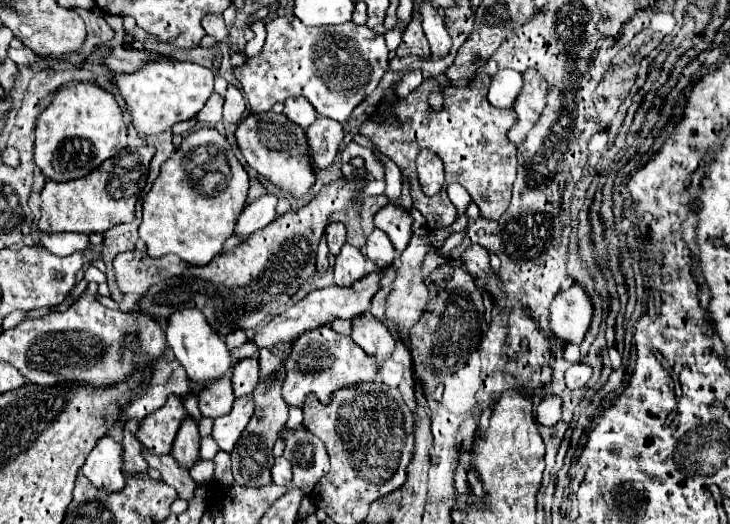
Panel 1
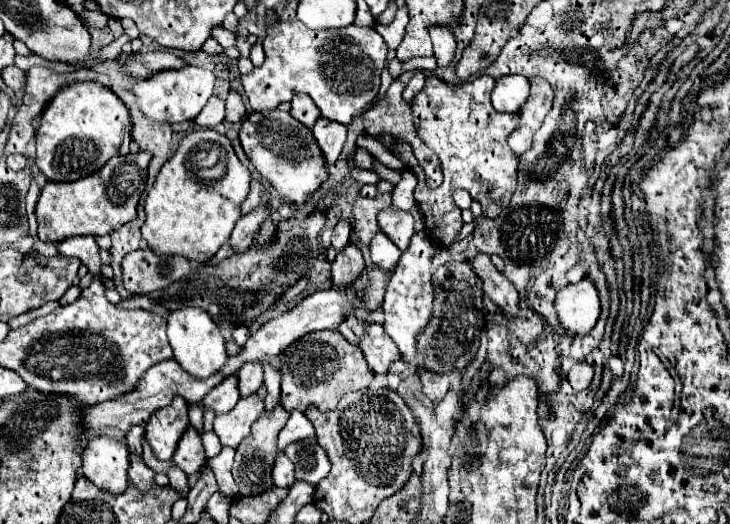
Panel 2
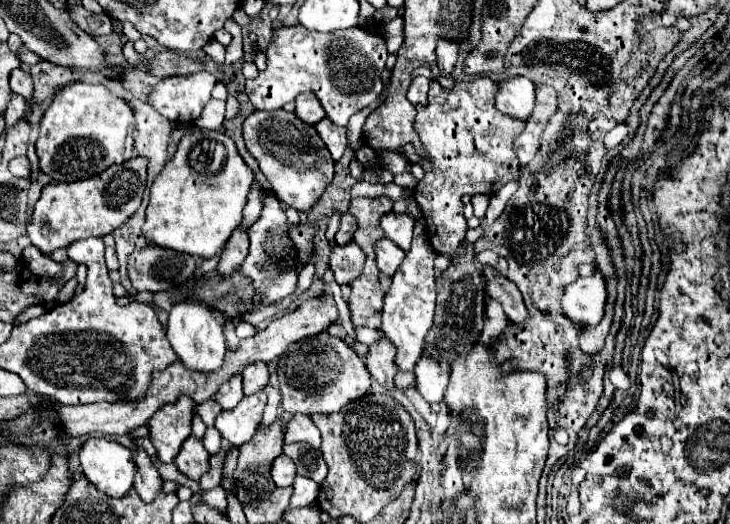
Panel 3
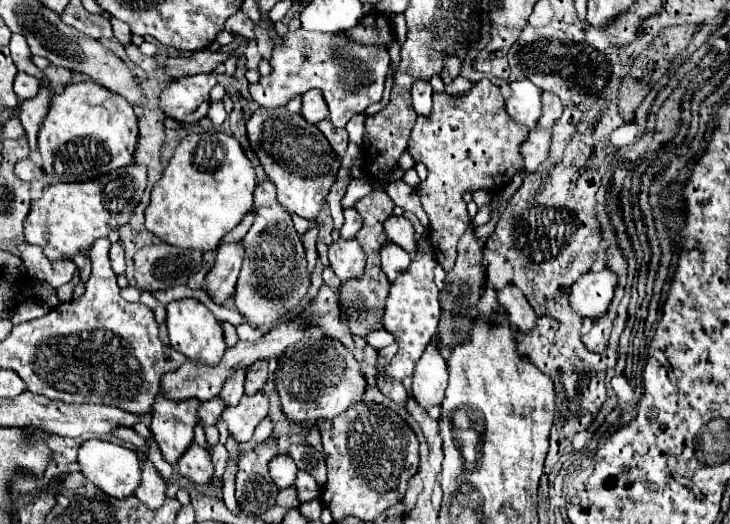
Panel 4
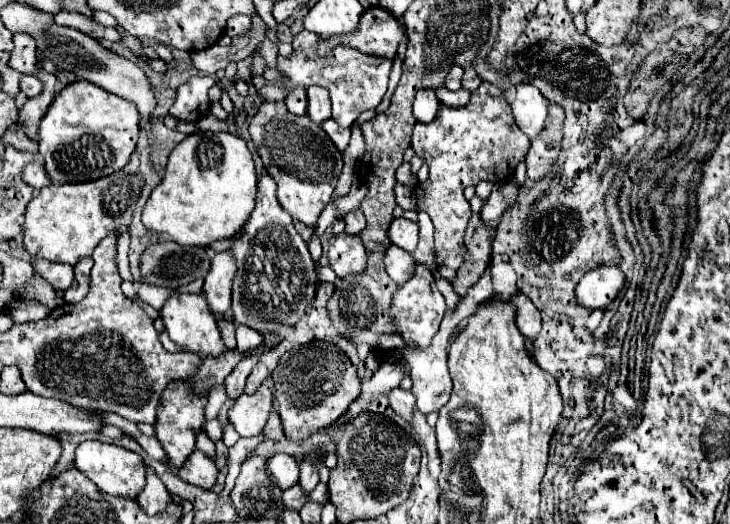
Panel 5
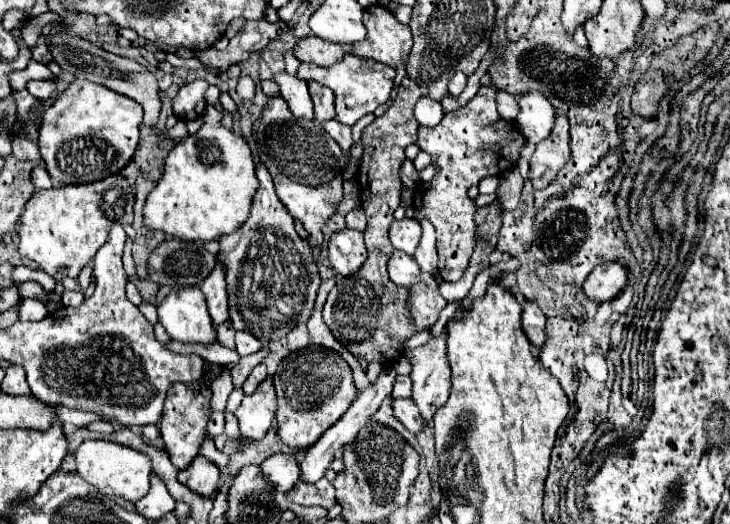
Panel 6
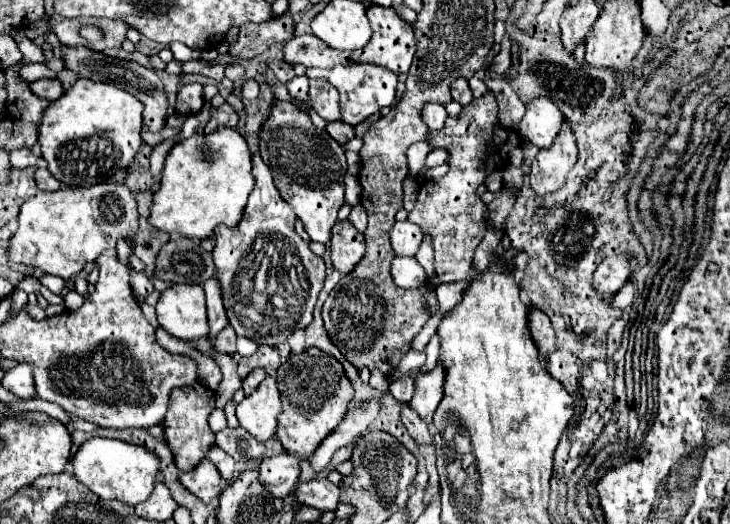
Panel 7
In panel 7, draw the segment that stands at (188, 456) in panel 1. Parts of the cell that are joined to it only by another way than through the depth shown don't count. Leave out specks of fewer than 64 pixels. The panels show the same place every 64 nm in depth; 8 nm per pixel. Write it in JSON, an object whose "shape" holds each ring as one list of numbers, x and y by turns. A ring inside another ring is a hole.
{"shape":[[200,460,194,470,180,474,182,486,186,486,194,496,204,502,214,504,222,492,222,476,210,460]]}

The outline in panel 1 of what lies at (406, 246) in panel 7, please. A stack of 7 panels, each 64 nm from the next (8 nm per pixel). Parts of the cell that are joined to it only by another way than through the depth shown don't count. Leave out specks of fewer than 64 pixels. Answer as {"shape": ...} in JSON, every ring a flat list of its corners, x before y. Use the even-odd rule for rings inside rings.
{"shape":[[392,202,386,204,384,208,380,208,380,212,376,212,374,226,388,234,388,238,392,240,398,254,408,246,408,240,412,238,410,212,398,204,392,204]]}

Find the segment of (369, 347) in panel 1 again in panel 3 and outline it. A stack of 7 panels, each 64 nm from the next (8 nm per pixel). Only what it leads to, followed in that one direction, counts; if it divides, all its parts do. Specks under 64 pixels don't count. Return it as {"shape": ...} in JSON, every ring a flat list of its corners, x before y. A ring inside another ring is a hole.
{"shape":[[384,334,378,342,374,342,368,348,368,354,366,354,366,366,372,378,378,384,382,384,386,390,396,390,394,388,394,374,396,374,394,356,396,356,396,346]]}

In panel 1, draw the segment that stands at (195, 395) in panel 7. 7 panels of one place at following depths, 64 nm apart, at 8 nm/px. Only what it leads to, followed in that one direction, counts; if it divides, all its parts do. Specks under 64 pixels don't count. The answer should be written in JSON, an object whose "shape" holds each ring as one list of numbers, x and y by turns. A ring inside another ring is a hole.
{"shape":[[170,394,162,408,158,408,140,422,136,438,152,454,170,454,172,440,176,438,176,432,186,416,188,412,184,412,182,398]]}

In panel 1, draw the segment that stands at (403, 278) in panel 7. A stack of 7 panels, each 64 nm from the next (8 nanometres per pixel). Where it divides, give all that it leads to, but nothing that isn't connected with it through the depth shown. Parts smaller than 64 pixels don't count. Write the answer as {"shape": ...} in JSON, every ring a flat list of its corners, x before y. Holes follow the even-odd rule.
{"shape":[[376,228,372,234,366,236,366,256,372,260,372,264,378,270,384,270,394,264,396,250,392,248,392,242,388,240,388,236,384,236,384,232]]}

